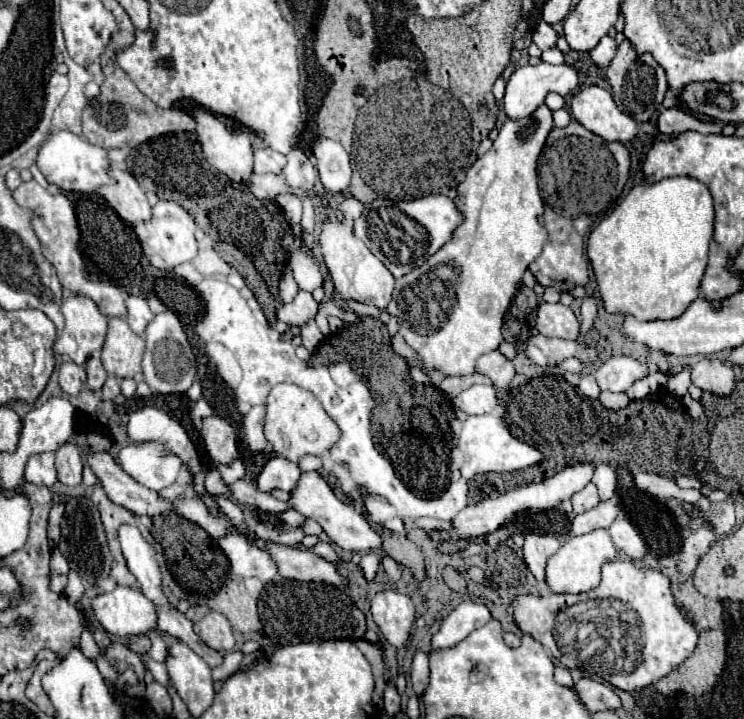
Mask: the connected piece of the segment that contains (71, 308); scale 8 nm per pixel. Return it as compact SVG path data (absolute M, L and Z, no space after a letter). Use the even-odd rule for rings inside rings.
M83 295L63 299L61 313L65 317L63 331L57 335L55 353L83 365L103 347L107 333L107 317L95 301Z

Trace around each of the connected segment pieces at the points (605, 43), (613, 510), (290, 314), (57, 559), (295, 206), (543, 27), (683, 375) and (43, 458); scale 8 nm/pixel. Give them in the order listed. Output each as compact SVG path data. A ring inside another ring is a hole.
M603 37L601 41L599 41L599 45L595 47L595 49L591 49L591 59L593 59L593 63L597 65L597 67L607 67L609 63L611 63L611 59L615 57L615 53L617 53L617 45L615 45L615 39L611 39L611 37Z
M613 495L607 501L599 501L593 509L589 509L587 513L581 513L573 519L573 527L571 527L571 535L583 535L589 533L593 529L607 529L613 519L619 515L621 507L619 507L619 495Z
M299 291L295 301L279 307L275 311L275 315L279 321L283 321L287 325L299 325L301 327L301 325L305 325L307 319L317 315L317 309L319 309L319 303L313 299L313 295L307 291Z
M55 547L51 553L51 575L67 575L69 573L69 565L67 559L61 555L61 551Z
M285 193L285 205L277 205L277 209L283 213L283 217L289 223L299 223L301 221L301 201L295 195Z
M541 21L539 27L537 27L537 31L533 33L533 43L535 43L541 51L547 51L547 49L557 47L557 39L559 39L557 31L555 31L549 23L545 23L545 21Z
M685 367L681 373L677 373L677 375L673 375L673 377L669 377L669 385L667 385L667 389L669 389L669 393L673 395L673 397L677 397L677 399L681 399L685 393L687 393L687 387L691 385L691 371L689 371L691 367Z
M37 453L35 457L29 457L25 469L25 481L51 487L57 481L55 453Z

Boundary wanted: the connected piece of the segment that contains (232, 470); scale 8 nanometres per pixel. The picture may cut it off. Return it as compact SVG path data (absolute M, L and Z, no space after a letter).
M237 459L237 461L233 461L231 465L217 465L217 469L221 471L221 475L223 475L223 481L227 483L227 485L231 485L231 483L235 483L235 481L239 481L243 475L245 475L245 467L243 467L243 463L241 463L241 459Z

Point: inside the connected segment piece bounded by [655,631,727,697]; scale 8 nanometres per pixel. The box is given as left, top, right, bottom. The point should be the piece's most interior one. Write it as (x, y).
(698, 675)

